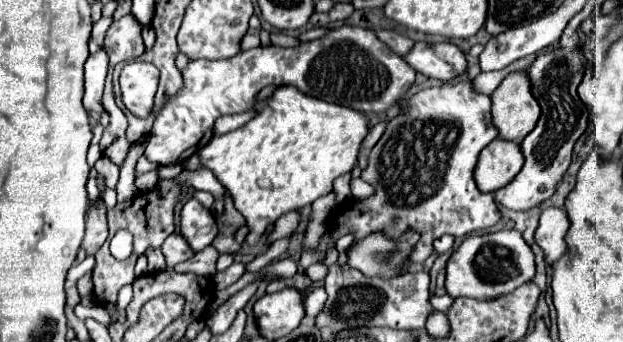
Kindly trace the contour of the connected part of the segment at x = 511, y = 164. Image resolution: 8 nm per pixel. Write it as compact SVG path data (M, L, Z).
M495 138L479 154L473 180L481 192L497 192L507 186L523 166L523 152L517 142Z

